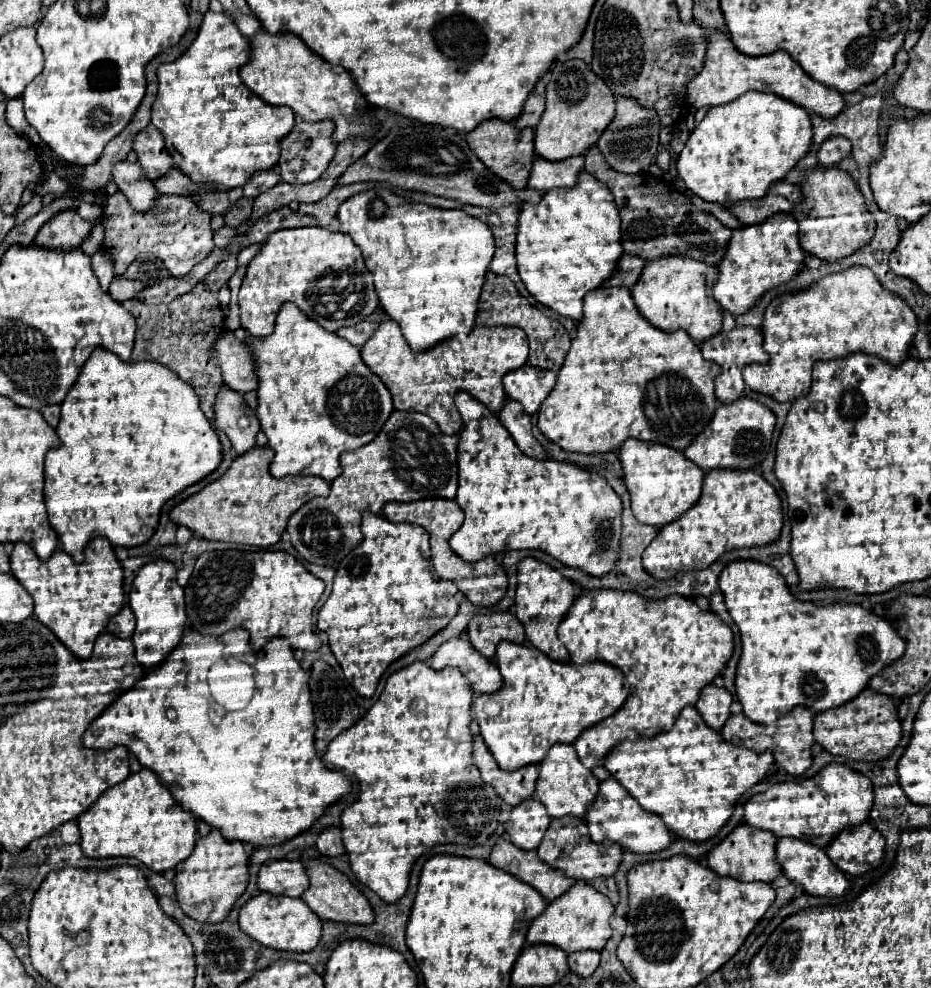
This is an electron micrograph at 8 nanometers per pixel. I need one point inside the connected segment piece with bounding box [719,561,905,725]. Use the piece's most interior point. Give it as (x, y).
(794, 653)

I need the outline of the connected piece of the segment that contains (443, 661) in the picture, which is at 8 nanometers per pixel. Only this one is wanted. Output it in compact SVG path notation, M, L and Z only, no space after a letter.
M449 639L443 643L437 653L429 659L429 667L441 671L443 667L457 667L473 683L473 691L495 693L503 685L503 677L493 661L479 655L467 639Z

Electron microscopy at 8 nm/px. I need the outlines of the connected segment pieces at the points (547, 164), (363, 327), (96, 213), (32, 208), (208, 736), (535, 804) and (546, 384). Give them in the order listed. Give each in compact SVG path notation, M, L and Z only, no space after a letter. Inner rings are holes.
M541 157L535 159L529 187L537 191L549 191L555 187L575 187L579 173L585 169L585 157L569 157L565 161L553 163Z
M361 321L361 323L357 323L355 327L339 329L337 335L343 337L343 339L347 339L349 343L353 343L353 345L357 345L357 347L363 347L363 343L367 343L367 339L373 335L375 327L379 327L377 321L375 321L375 323L373 323L373 321Z
M81 203L77 213L79 213L83 219L87 219L87 221L91 221L91 223L97 223L97 221L101 219L101 213L103 213L103 209L101 209L101 207L97 207L97 205Z
M35 193L35 195L33 195L33 199L31 199L31 201L21 209L21 211L17 211L17 213L15 213L17 223L19 223L19 221L29 219L29 217L31 217L31 215L35 215L41 207L43 207L43 199L41 199L41 195L37 195L37 193Z
M233 629L227 631L221 637L203 637L197 631L189 631L181 643L175 647L175 651L165 659L165 663L161 663L155 669L149 669L145 673L145 677L137 683L135 689L123 693L117 697L117 701L113 705L109 705L87 729L85 737L83 737L83 745L91 747L91 749L111 749L115 745L125 745L143 767L155 771L159 775L159 779L171 789L171 793L175 795L175 799L179 801L179 805L187 811L191 811L195 817L199 817L201 821L205 821L207 825L215 827L221 831L221 835L227 841L241 841L241 843L251 843L255 847L273 847L273 845L281 845L287 839L293 839L305 831L309 831L313 827L313 823L325 813L325 809L333 803L337 803L339 799L343 799L345 795L351 793L351 781L349 777L339 775L337 771L327 769L315 749L315 715L313 715L313 707L311 707L311 693L309 693L309 673L301 669L300 663L295 661L293 657L293 649L289 645L287 639L271 639L265 647L255 649L255 645L251 645L251 635L245 629ZM167 709L175 709L177 713L177 721L171 721L167 717Z
M527 799L511 811L505 829L511 843L519 849L537 849L549 823L551 819L543 803L539 799Z
M525 365L517 371L511 371L503 379L505 391L513 401L519 401L529 415L533 415L543 399L553 391L557 383L557 375L547 369L537 369L531 365Z

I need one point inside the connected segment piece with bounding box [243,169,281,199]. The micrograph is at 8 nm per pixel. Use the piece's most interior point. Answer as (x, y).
(262, 180)

